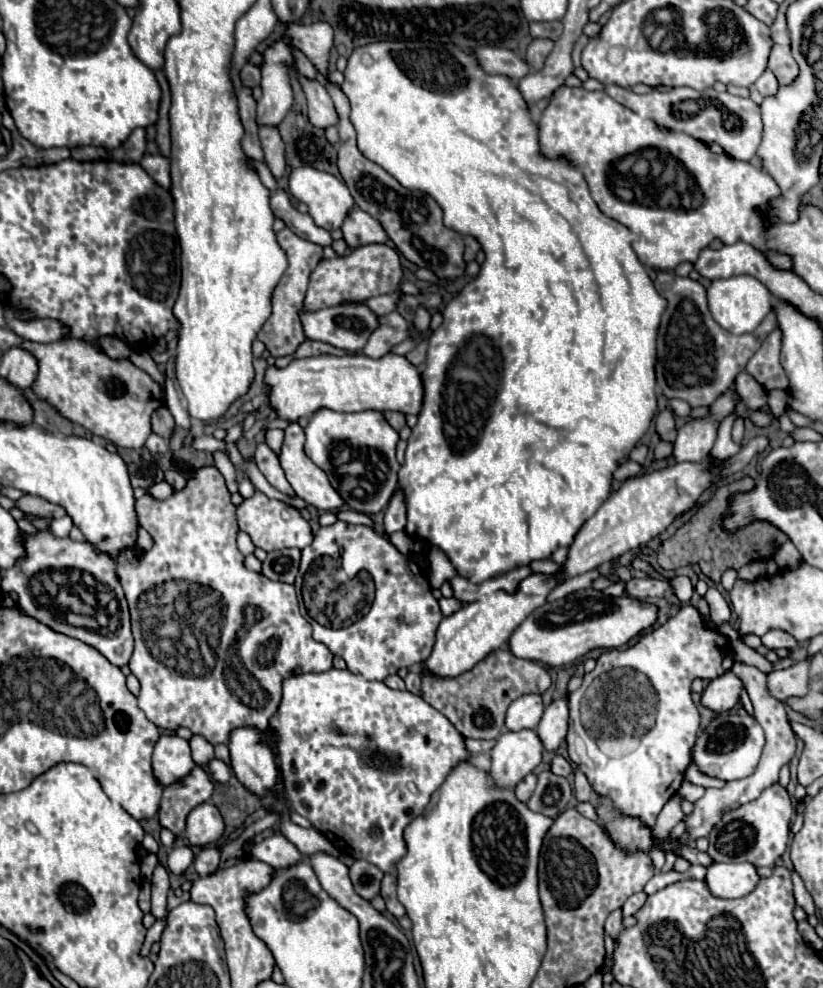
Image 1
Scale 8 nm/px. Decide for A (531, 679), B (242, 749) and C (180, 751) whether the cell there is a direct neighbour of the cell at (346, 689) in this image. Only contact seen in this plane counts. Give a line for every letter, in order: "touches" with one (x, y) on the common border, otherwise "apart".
A: touches (443, 715)
B: touches (277, 764)
C: apart

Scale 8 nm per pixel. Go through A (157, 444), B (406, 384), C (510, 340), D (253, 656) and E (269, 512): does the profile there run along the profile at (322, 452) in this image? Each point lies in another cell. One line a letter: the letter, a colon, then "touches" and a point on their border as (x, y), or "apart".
A: apart
B: touches (344, 411)
C: touches (397, 477)
D: apart
E: apart

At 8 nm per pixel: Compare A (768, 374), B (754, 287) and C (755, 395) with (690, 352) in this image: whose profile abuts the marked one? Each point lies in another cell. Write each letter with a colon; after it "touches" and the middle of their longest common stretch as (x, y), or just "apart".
A: touches (758, 347)
B: touches (725, 328)
C: touches (736, 376)

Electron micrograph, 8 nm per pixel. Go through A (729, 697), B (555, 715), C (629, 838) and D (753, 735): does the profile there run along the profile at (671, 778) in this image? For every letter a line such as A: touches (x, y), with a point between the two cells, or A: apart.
A: touches (718, 676)
B: touches (568, 719)
C: touches (622, 813)
D: touches (693, 746)

